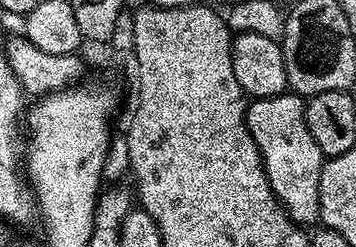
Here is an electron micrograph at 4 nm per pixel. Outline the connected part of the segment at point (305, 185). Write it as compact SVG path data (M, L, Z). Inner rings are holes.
M295 94L253 99L246 108L246 122L260 151L266 178L281 208L295 224L315 225L320 218L320 175L326 159L310 135L304 113L305 97Z

